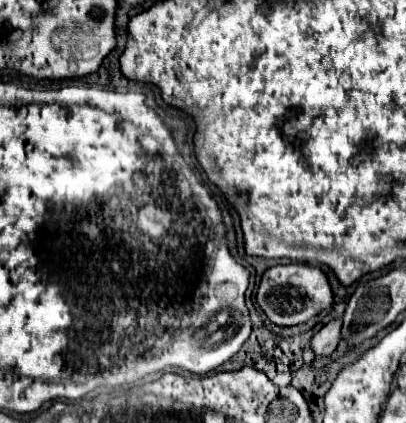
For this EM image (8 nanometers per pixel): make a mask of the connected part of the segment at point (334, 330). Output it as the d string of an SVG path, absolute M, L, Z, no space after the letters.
M334 319L332 323L324 325L312 339L310 339L310 349L314 351L316 357L328 357L336 349L340 341L340 327L342 319Z

